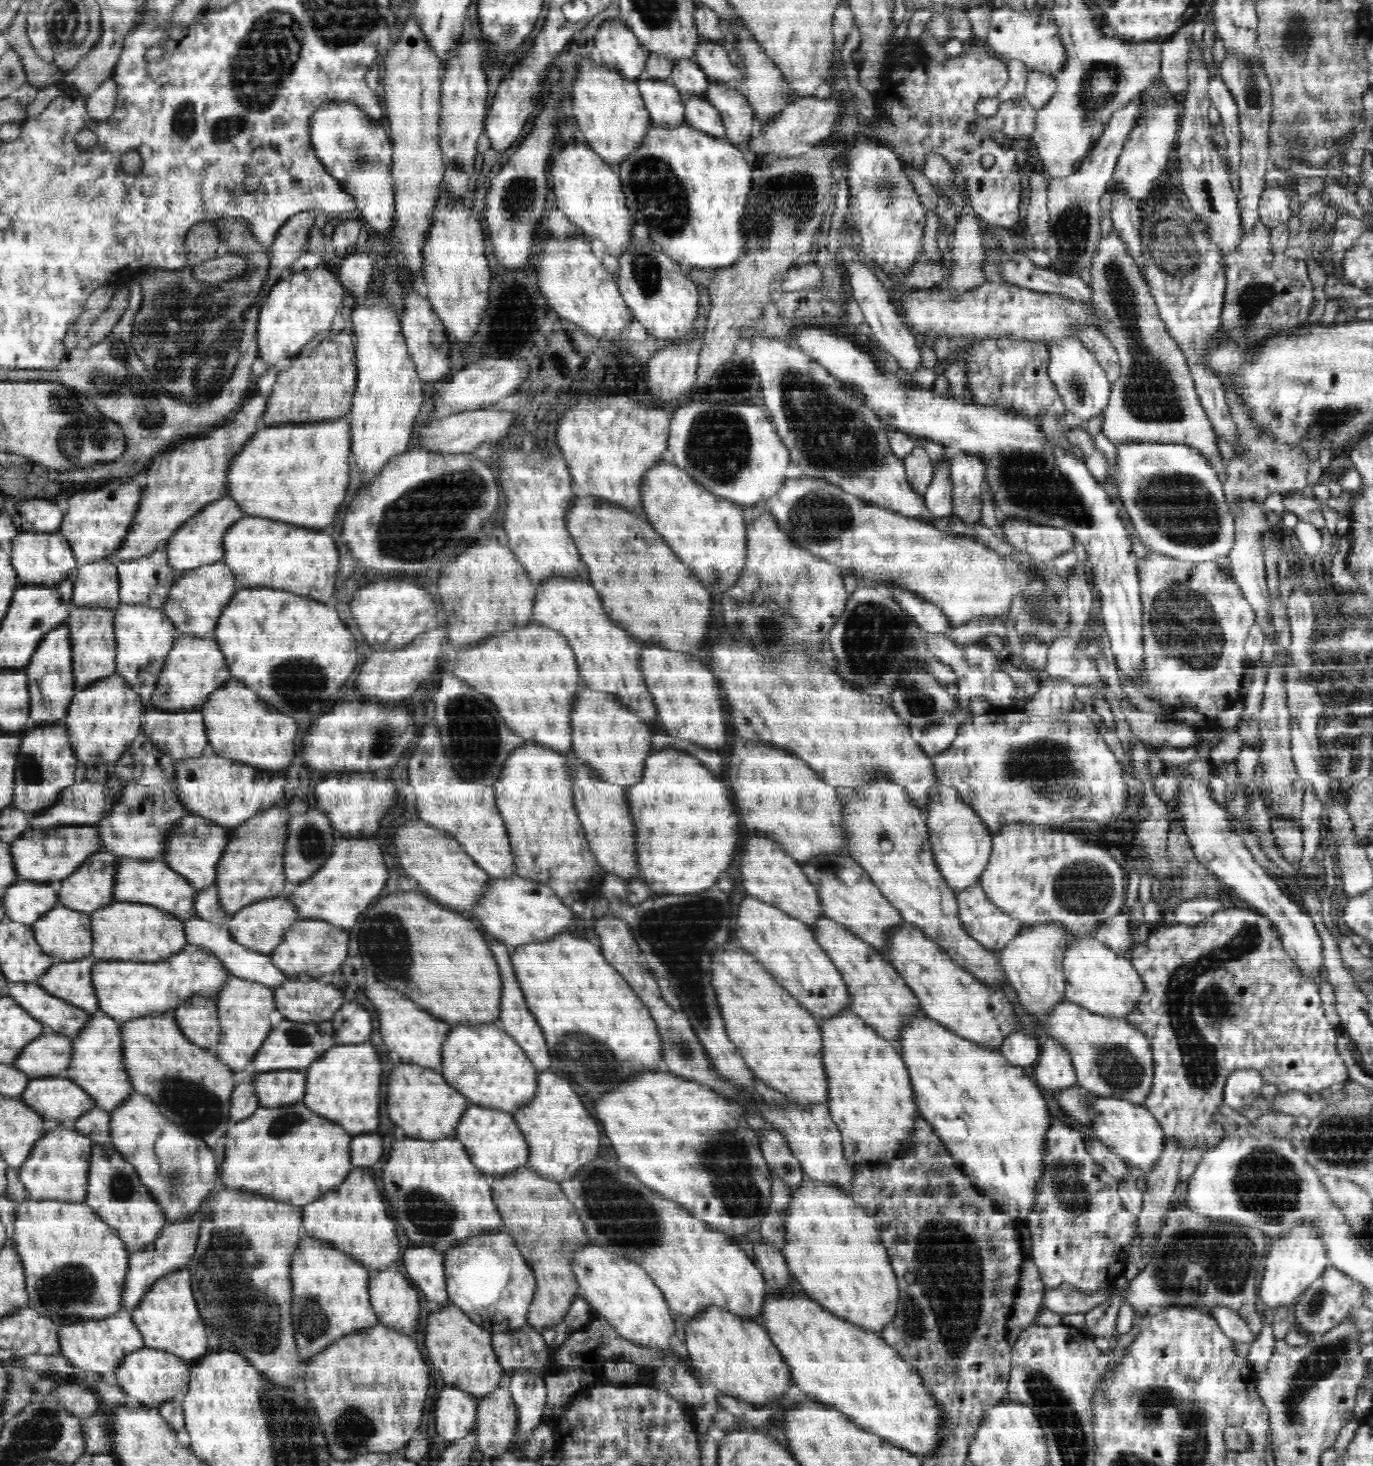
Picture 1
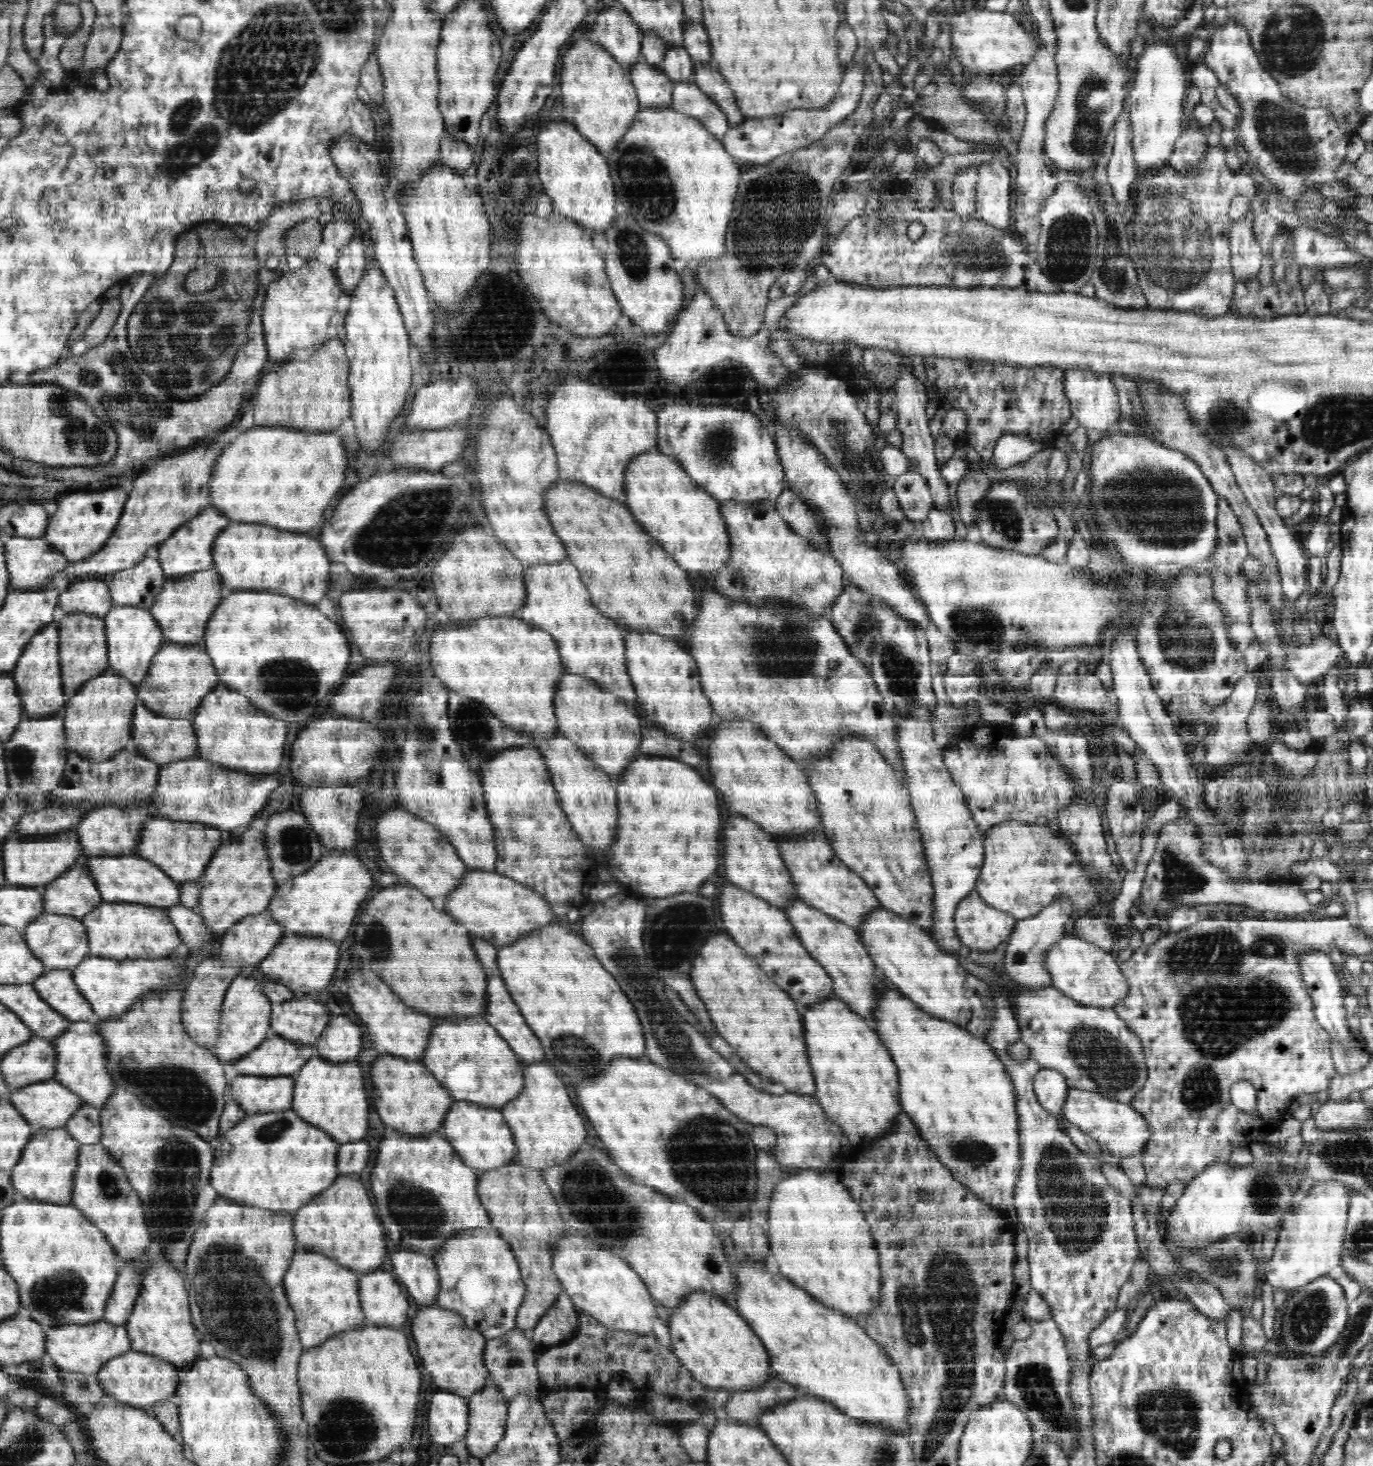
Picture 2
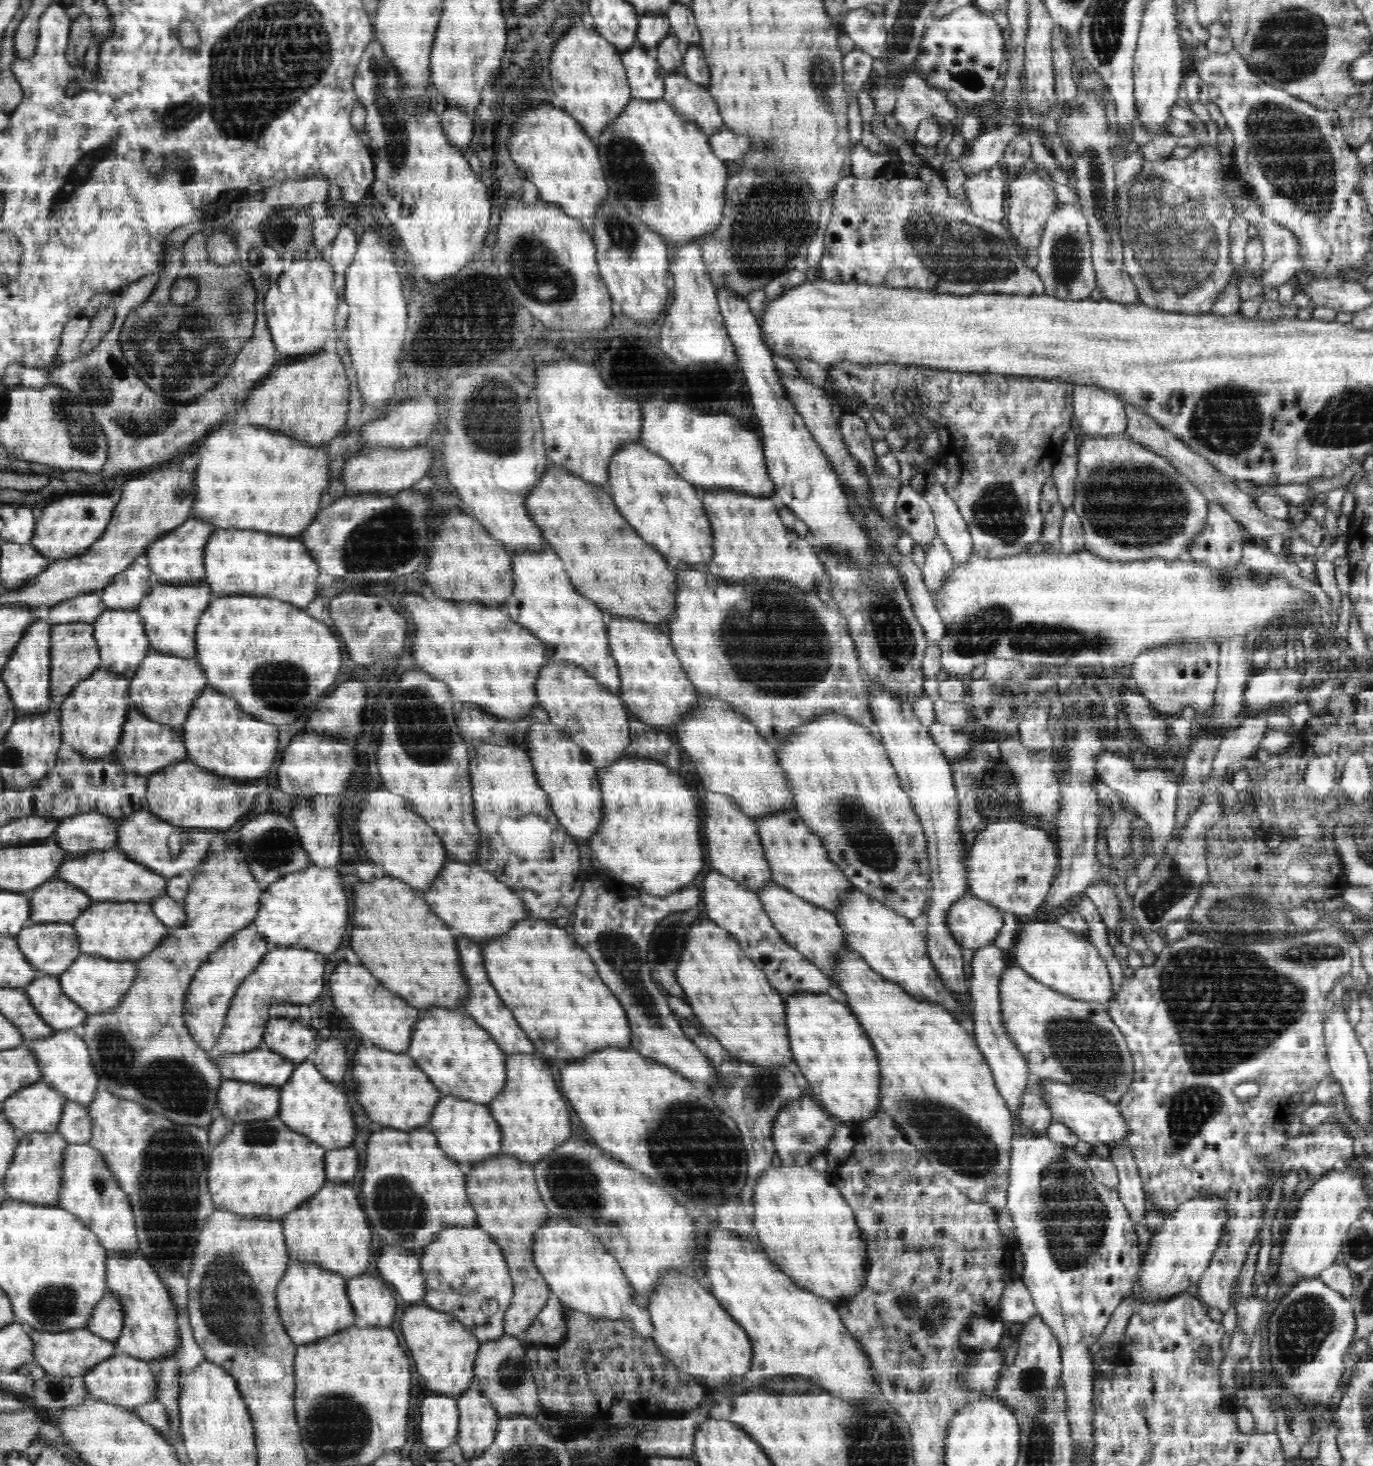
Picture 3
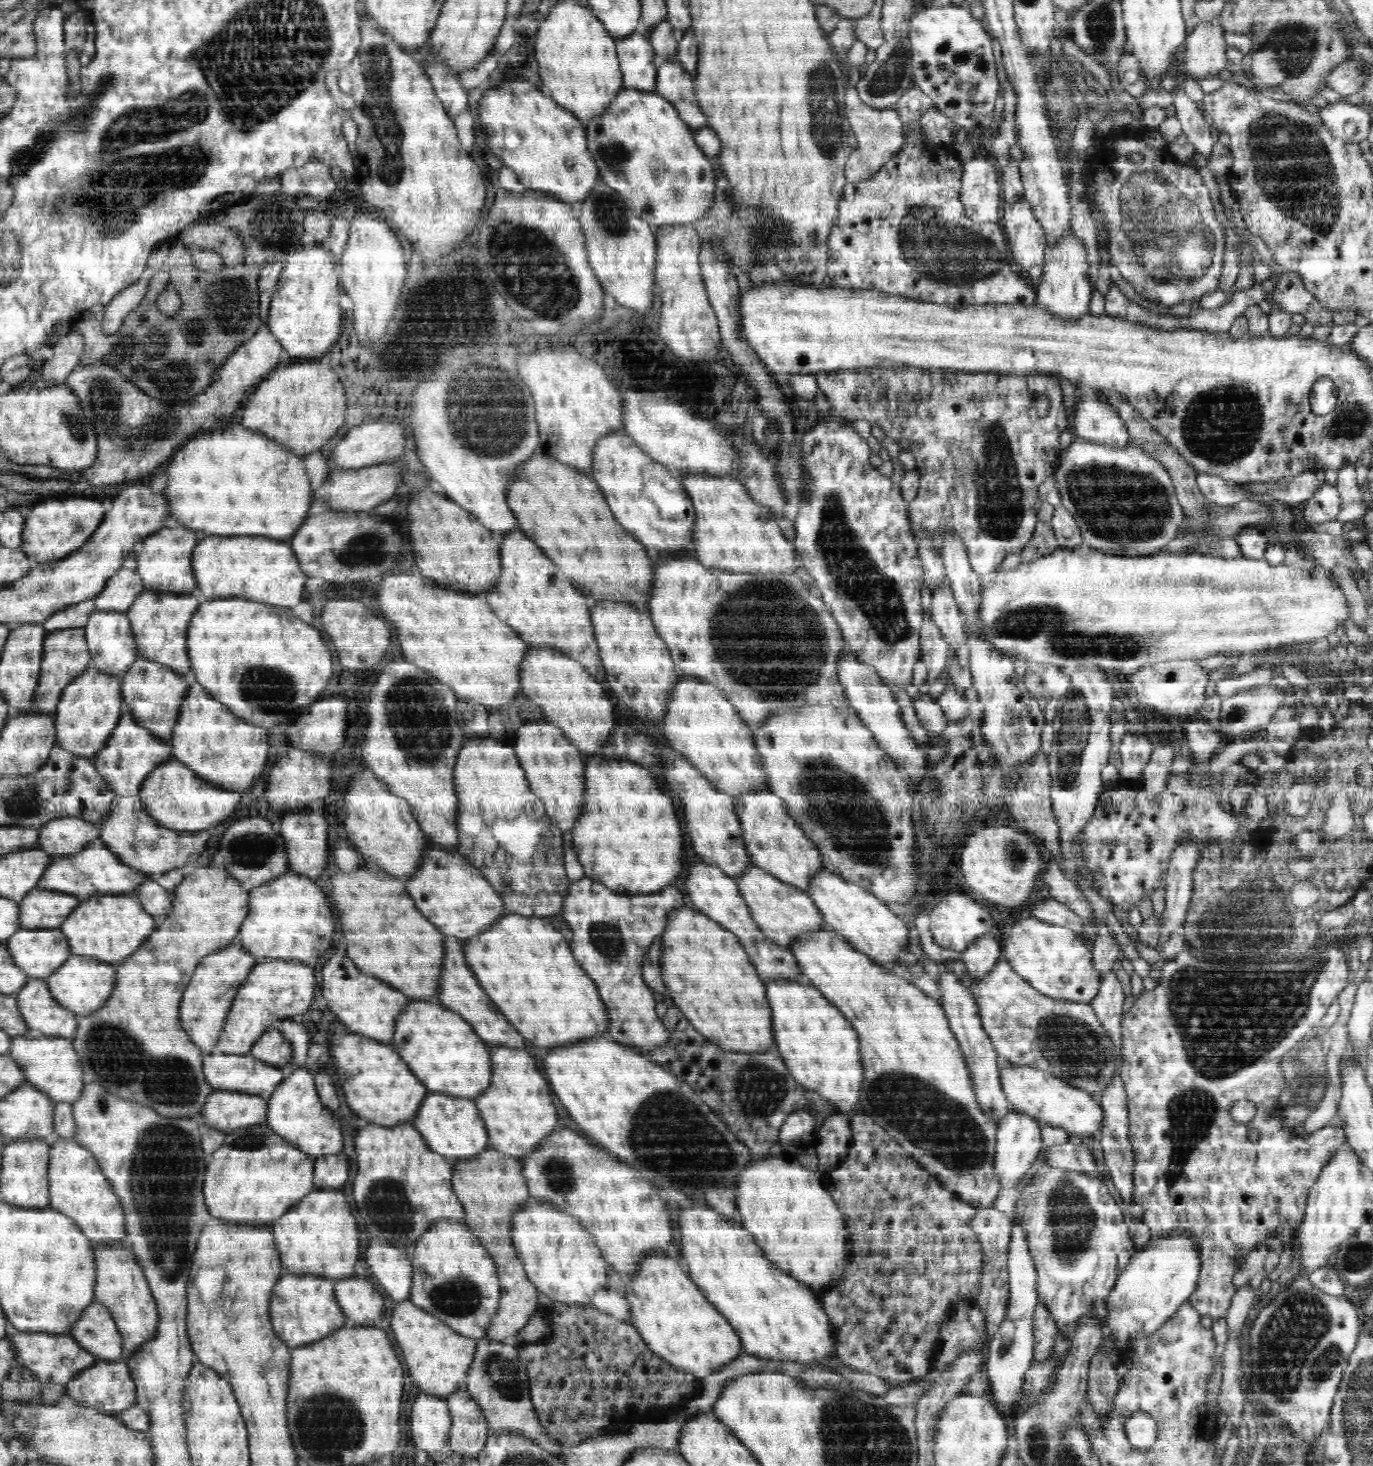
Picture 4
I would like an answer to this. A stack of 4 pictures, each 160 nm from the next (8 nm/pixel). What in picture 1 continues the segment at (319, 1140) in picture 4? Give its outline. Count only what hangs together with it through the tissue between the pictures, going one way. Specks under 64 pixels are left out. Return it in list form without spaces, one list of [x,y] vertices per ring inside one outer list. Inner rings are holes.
[[[364,1040],[360,1044],[335,1044],[305,1069],[306,1086],[302,1102],[312,1112],[336,1121],[350,1136],[376,1130],[382,1068],[370,1042]]]

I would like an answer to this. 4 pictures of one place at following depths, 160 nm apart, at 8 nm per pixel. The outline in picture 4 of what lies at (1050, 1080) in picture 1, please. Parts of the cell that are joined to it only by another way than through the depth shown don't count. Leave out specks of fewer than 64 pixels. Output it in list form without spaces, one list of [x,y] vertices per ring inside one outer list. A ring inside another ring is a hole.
[[[1008,1110],[1008,1114],[998,1123],[995,1134],[994,1177],[998,1179],[1002,1189],[1018,1187],[1020,1180],[1036,1162],[1042,1146],[1045,1146],[1040,1127],[1040,1122],[1035,1118],[1027,1114],[1020,1114],[1015,1110]]]

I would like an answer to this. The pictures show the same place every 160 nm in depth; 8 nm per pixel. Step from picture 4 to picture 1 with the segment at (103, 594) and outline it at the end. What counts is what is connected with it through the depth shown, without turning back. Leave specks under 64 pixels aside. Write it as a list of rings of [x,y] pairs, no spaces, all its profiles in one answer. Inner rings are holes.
[[[157,549],[148,556],[124,561],[117,567],[120,584],[120,602],[124,604],[146,605],[150,608],[161,608],[168,598],[169,590],[179,576],[169,565],[167,554]]]

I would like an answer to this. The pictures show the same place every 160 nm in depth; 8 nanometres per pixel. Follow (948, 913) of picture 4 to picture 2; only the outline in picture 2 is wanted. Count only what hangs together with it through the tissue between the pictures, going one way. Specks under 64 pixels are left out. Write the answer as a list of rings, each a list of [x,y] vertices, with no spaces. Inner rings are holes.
[[[974,889],[958,904],[955,929],[965,950],[992,951],[1012,934],[1016,919],[1007,912],[986,904]]]

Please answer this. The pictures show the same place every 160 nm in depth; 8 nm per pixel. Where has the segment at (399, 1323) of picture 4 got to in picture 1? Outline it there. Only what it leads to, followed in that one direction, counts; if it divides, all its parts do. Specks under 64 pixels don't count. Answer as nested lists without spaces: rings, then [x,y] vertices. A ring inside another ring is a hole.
[[[449,1304],[438,1309],[438,1316],[429,1316],[424,1334],[428,1362],[440,1370],[446,1384],[456,1384],[477,1398],[489,1395],[504,1378],[504,1368],[498,1364],[493,1349],[493,1333],[478,1326],[461,1308]]]

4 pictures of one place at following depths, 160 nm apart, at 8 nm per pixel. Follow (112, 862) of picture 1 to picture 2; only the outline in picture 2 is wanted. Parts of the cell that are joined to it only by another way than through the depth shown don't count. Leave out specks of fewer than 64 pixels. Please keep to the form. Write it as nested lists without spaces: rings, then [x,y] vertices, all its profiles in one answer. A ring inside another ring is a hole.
[[[81,854],[73,867],[45,885],[44,912],[81,919],[102,902],[96,880],[90,876],[88,858]]]

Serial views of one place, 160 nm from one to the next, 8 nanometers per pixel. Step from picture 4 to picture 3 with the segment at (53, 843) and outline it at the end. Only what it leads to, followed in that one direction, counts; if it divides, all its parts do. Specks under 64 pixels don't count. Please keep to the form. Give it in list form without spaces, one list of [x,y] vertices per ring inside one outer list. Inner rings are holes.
[[[88,812],[62,819],[55,832],[55,839],[68,852],[91,852],[114,849],[117,830],[122,820],[98,812]]]

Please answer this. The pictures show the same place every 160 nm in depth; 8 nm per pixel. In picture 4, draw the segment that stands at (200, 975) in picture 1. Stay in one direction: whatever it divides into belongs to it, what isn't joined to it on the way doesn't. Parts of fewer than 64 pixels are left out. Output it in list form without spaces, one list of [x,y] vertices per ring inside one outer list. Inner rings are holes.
[[[71,954],[66,963],[58,967],[45,981],[58,1004],[68,1008],[78,1017],[84,1018],[97,1011],[113,994],[114,983],[116,983],[116,965],[96,961],[85,955],[78,957]]]

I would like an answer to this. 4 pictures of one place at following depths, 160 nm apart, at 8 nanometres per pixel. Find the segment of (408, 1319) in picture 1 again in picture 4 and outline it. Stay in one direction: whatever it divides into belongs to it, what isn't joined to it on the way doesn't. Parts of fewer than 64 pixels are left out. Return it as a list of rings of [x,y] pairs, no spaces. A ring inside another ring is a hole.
[[[366,1278],[336,1280],[334,1293],[348,1324],[372,1326],[384,1316],[384,1296]]]

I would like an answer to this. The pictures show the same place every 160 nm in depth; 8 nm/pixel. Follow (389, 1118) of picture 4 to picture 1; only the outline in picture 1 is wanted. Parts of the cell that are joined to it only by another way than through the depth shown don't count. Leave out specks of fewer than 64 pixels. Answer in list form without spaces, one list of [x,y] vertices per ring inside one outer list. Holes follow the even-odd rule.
[[[398,1064],[390,1070],[386,1082],[386,1112],[394,1124],[398,1124],[408,1136],[415,1139],[437,1141],[454,1137],[457,1124],[469,1106],[469,1101],[448,1084],[436,1068]]]

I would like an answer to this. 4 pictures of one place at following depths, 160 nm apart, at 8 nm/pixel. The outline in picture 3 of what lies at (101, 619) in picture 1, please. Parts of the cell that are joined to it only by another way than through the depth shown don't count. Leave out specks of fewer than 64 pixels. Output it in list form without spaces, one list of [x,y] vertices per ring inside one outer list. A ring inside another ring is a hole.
[[[85,621],[70,622],[70,624],[53,625],[51,632],[51,673],[50,673],[50,699],[54,700],[56,707],[60,706],[74,688],[86,680],[93,672],[100,668],[101,658],[94,640],[94,625]]]

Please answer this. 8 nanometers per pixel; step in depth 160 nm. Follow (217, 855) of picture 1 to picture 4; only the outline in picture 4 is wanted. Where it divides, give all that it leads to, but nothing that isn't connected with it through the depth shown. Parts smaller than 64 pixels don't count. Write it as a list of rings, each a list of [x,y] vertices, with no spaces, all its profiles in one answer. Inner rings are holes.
[[[139,795],[118,797],[113,800],[112,807],[109,809],[110,814],[100,821],[100,824],[102,824],[100,830],[101,841],[114,854],[117,854],[119,860],[124,864],[154,878],[157,878],[158,874],[182,869],[186,862],[190,860],[190,856],[198,857],[205,850],[206,842],[212,836],[212,832],[208,832],[208,830],[206,832],[186,832],[162,826],[160,828],[162,836],[156,842],[148,844],[144,831],[146,830],[146,824],[152,824],[152,817],[146,813],[144,803]],[[188,834],[192,834],[192,836],[188,836]]]

